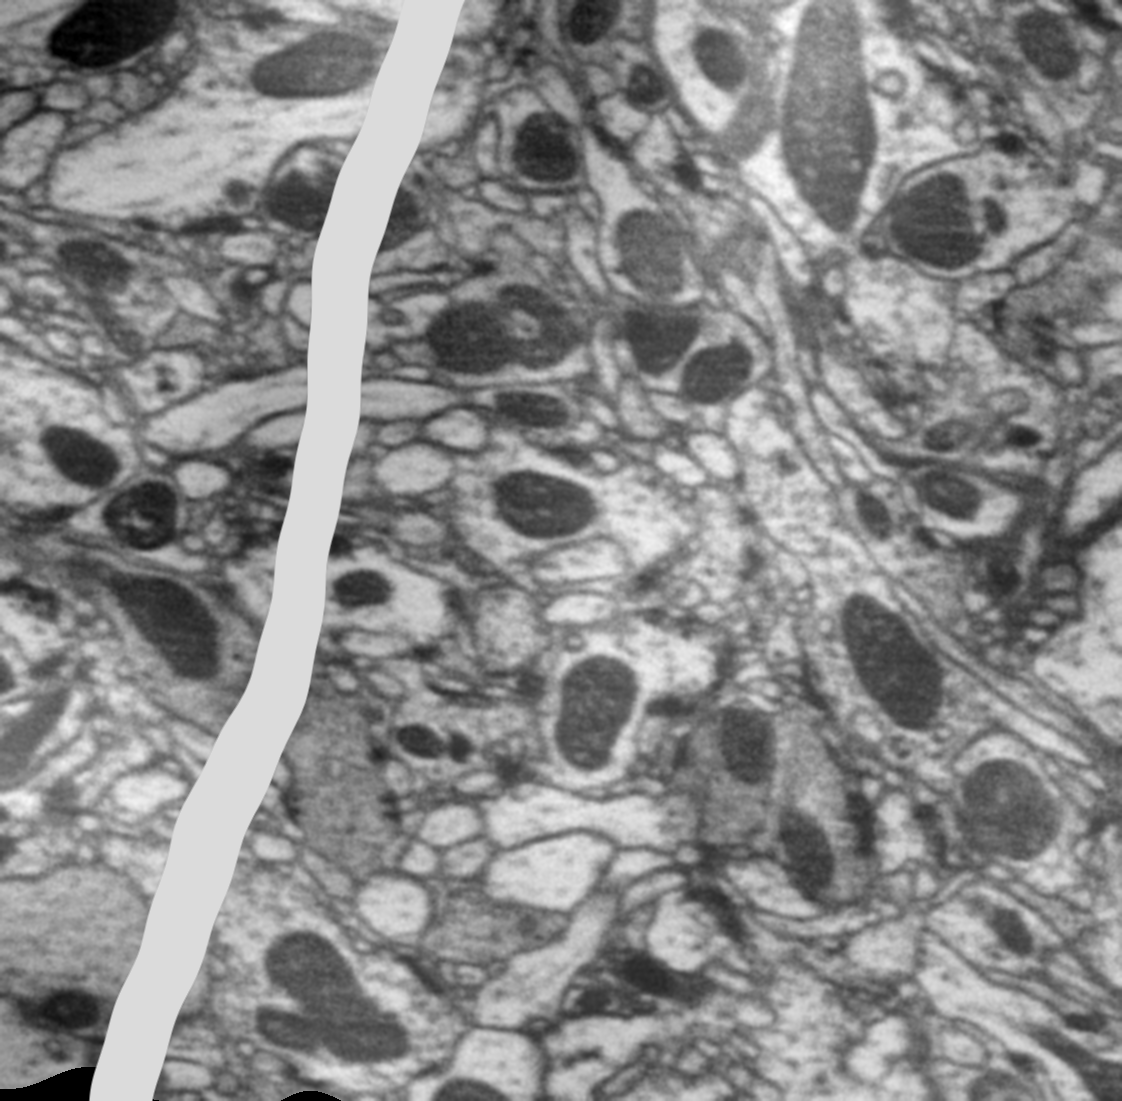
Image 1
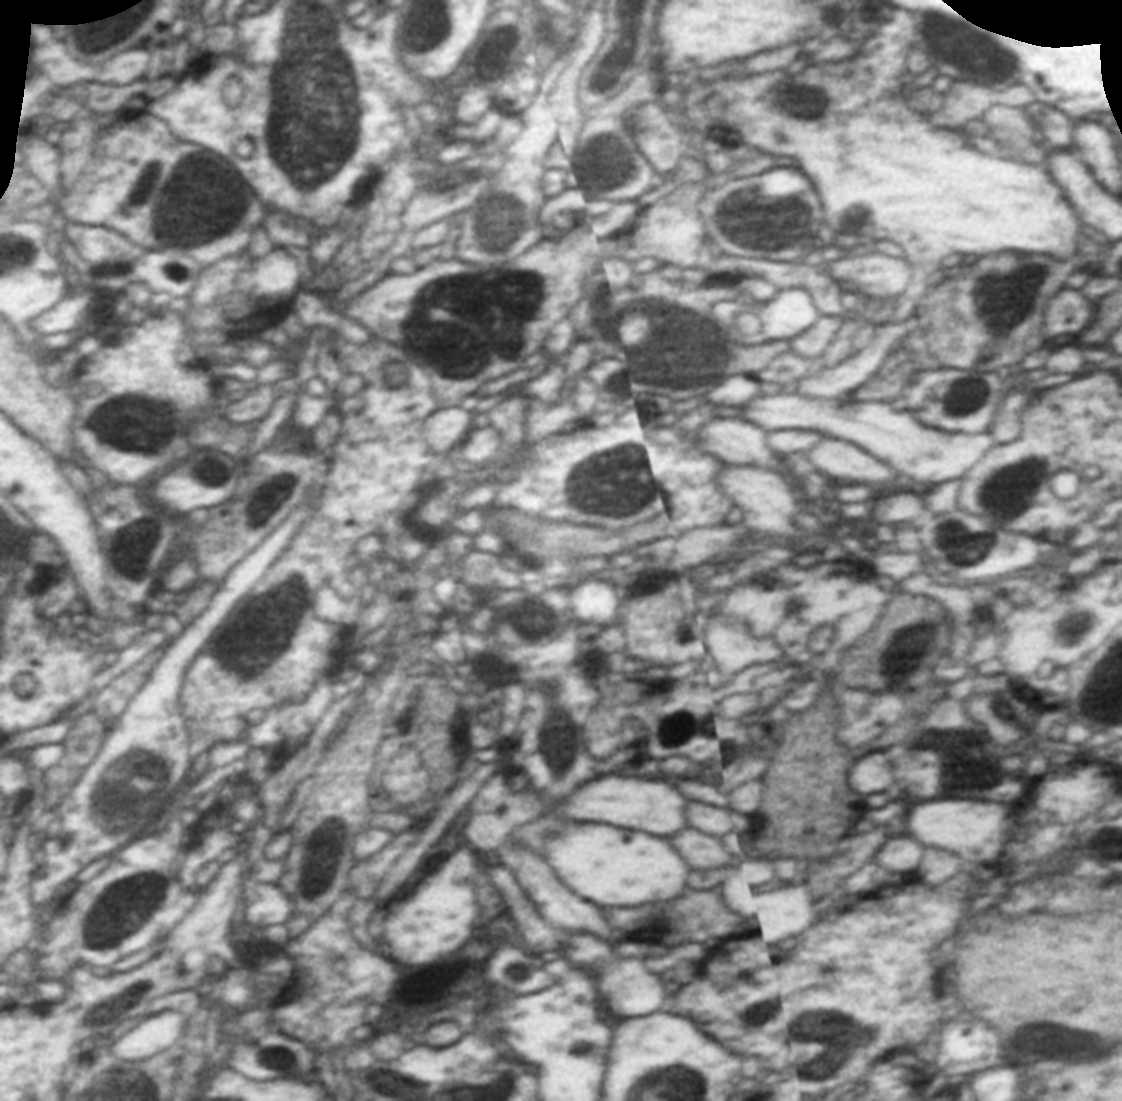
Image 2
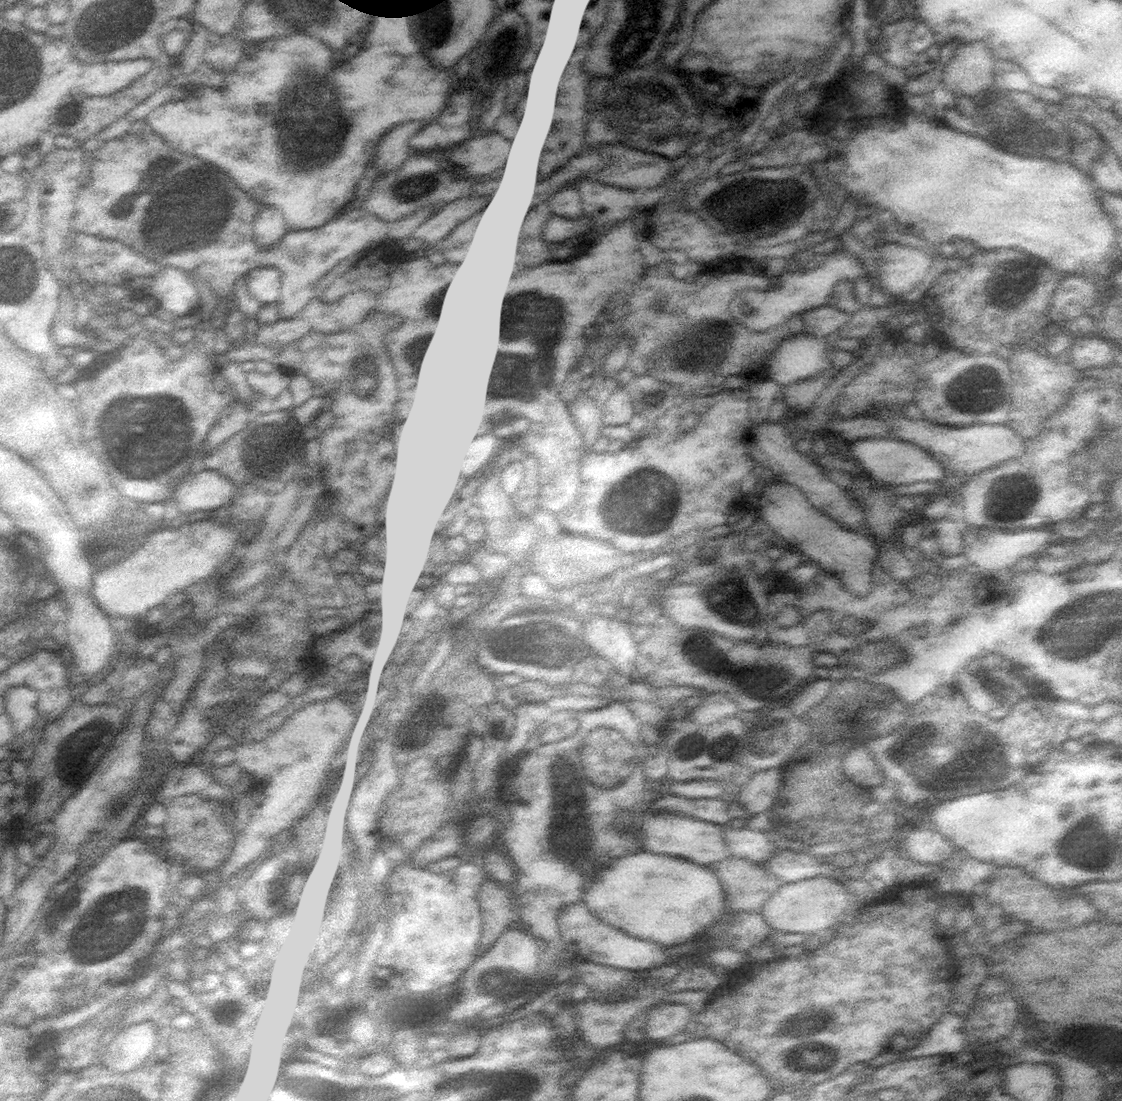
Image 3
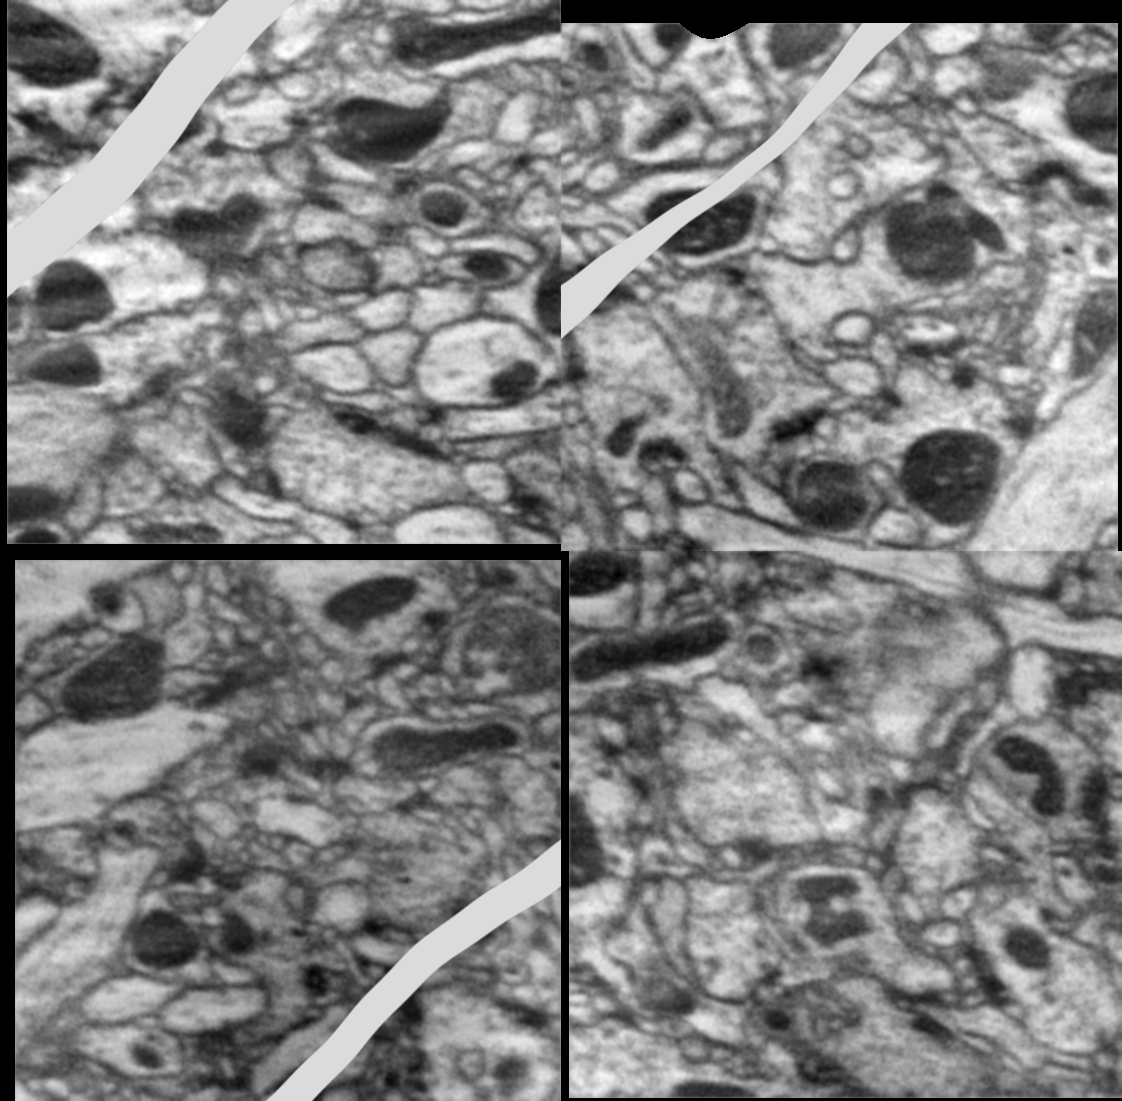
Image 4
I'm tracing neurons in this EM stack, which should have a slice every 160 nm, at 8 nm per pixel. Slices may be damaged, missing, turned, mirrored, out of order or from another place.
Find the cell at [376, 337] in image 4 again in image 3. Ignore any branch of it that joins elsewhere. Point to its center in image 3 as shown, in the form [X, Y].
[745, 885]

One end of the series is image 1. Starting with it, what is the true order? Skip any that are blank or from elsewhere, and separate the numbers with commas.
1, 2, 3, 4

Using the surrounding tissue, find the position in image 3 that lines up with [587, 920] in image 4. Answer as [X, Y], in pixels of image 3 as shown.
[568, 913]

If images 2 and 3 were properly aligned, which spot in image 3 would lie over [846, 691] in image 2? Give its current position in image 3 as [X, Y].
[855, 680]

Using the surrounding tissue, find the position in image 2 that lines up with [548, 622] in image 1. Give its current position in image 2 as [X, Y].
[601, 599]

